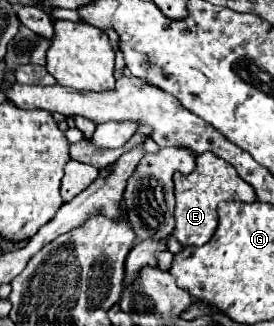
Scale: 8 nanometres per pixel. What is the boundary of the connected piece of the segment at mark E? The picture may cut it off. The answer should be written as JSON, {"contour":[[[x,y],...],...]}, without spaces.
{"contour":[[[205,151],[197,157],[197,165],[189,175],[177,173],[175,175],[175,229],[173,235],[177,241],[187,245],[205,245],[217,227],[217,205],[221,201],[245,201],[253,203],[257,201],[257,195],[249,183],[245,183],[237,171],[225,163],[221,157]]]}

